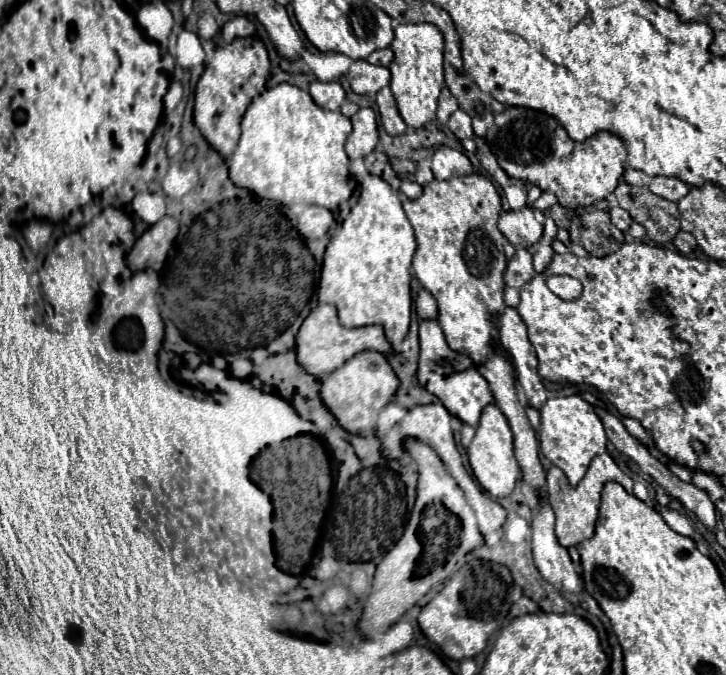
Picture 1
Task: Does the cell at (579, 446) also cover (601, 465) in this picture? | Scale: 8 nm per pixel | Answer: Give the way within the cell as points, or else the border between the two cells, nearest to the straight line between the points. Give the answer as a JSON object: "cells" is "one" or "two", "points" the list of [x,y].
{"cells":"two","points":[[552,466],[559,467],[566,474],[568,483],[573,488],[576,488],[578,483],[584,478],[594,457],[610,451]]}

